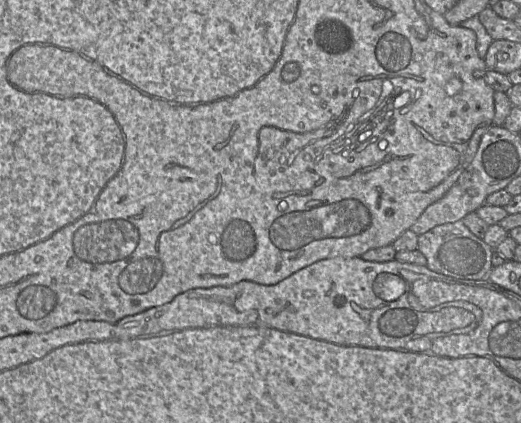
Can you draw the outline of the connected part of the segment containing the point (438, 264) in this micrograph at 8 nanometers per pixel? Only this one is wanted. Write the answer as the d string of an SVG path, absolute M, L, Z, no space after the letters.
M457 221L438 225L418 236L418 250L426 257L430 270L461 280L488 280L493 269L493 249L483 239L475 236L463 223Z

